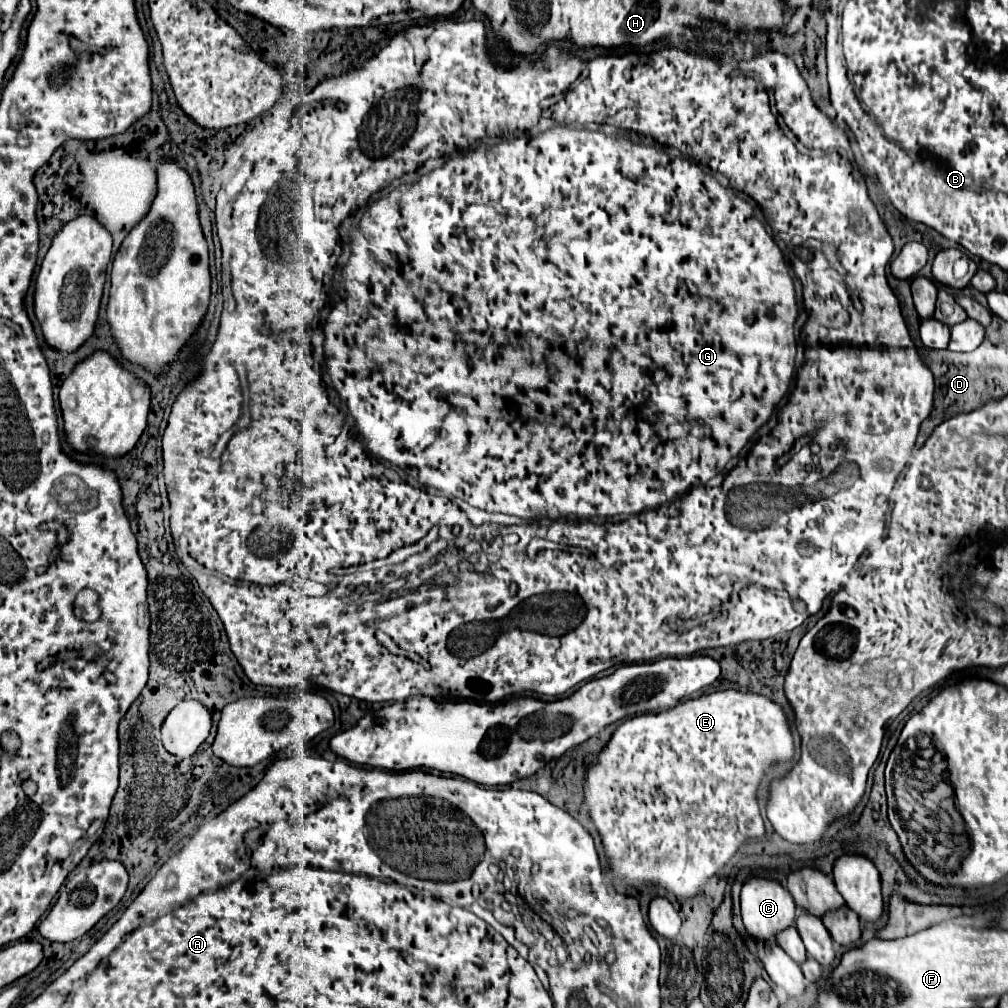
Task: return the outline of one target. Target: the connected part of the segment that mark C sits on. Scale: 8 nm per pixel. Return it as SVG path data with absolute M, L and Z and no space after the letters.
M751 876L745 880L743 888L741 888L741 916L743 916L743 924L747 928L747 932L753 938L775 938L777 932L785 930L787 926L795 924L795 902L789 894L789 890L773 878L761 878L761 876Z

